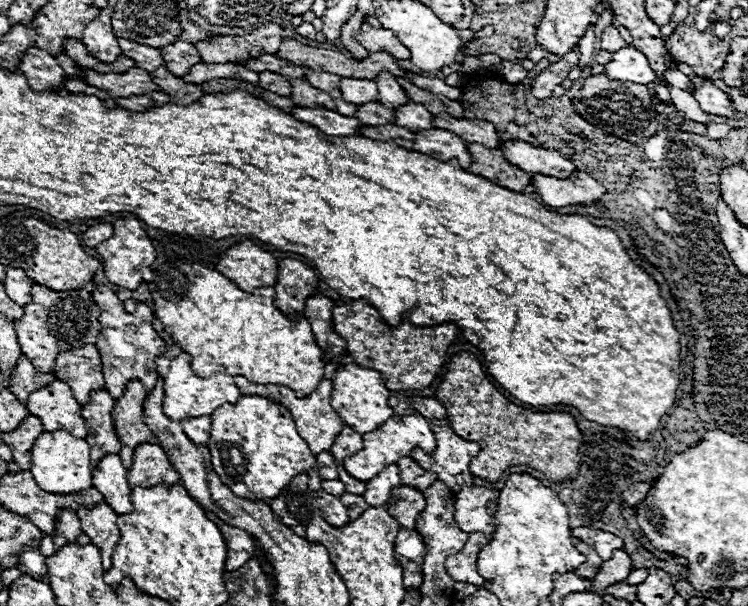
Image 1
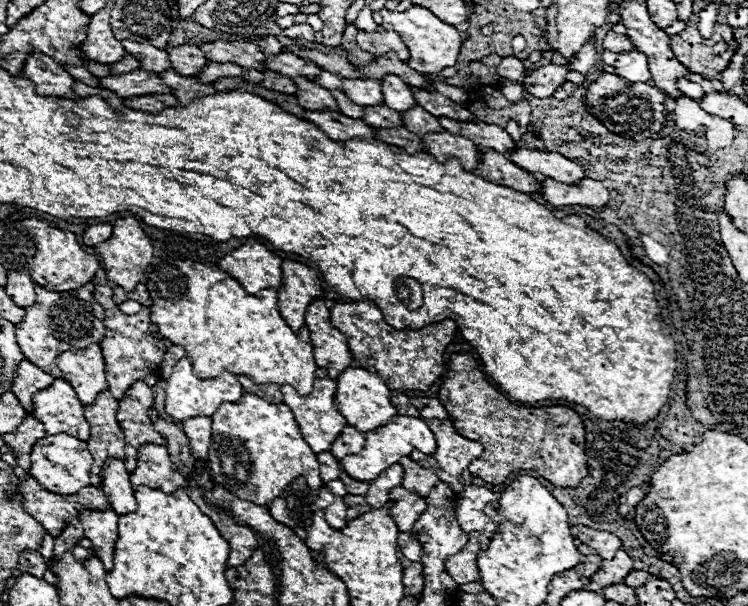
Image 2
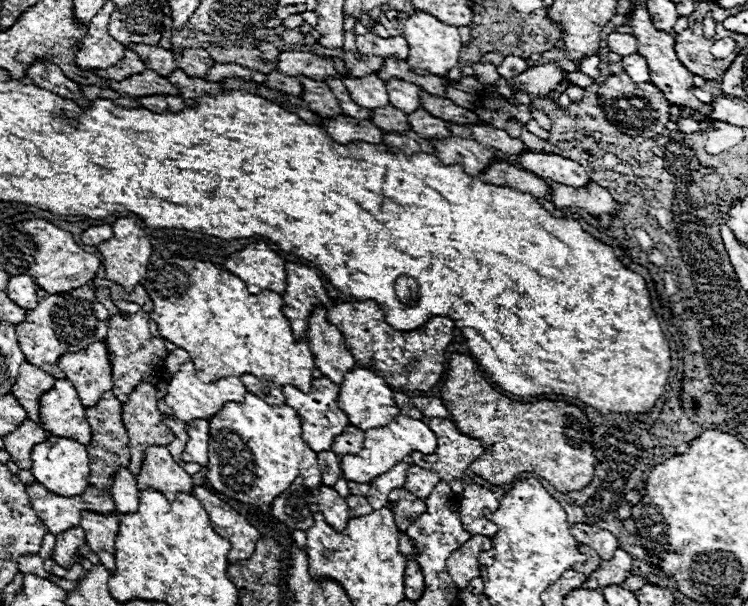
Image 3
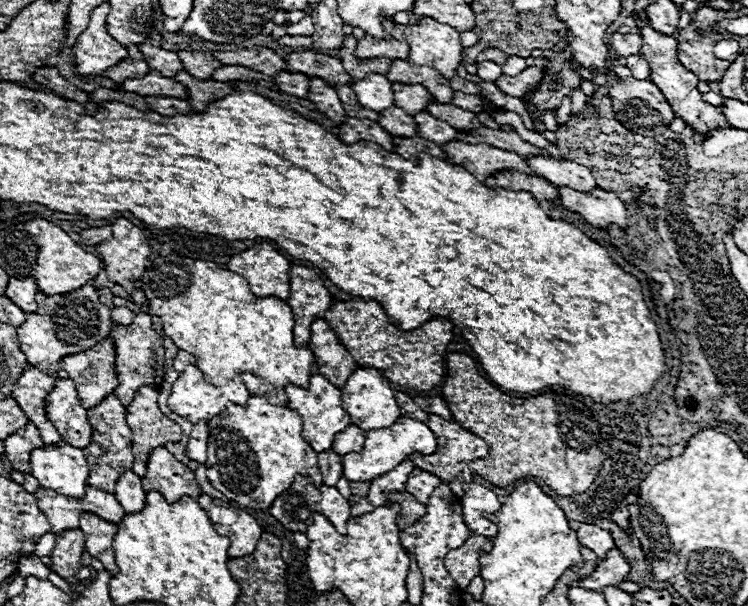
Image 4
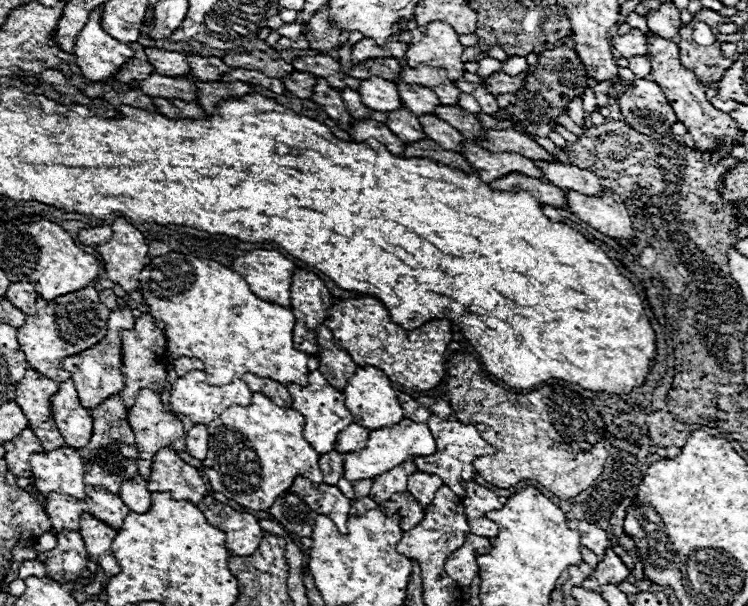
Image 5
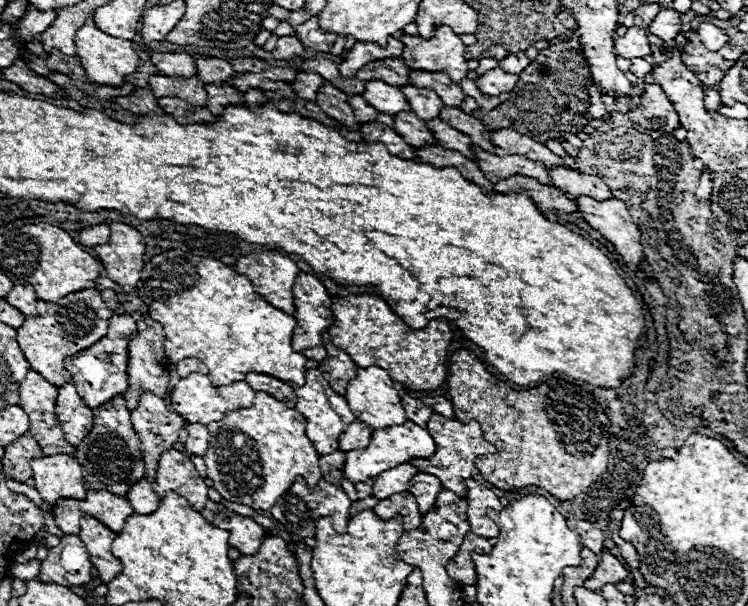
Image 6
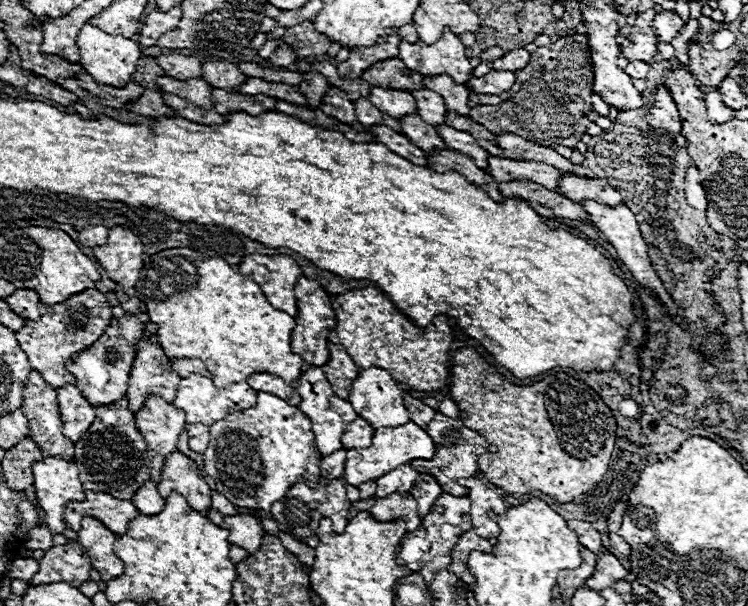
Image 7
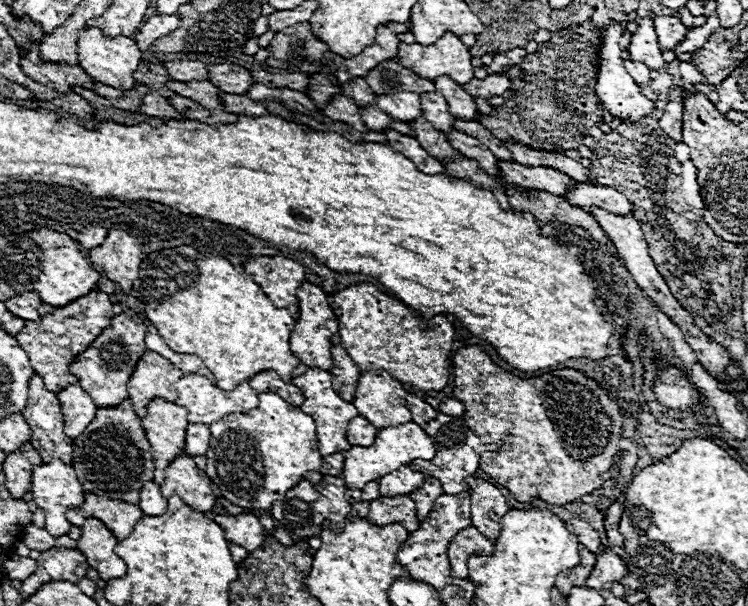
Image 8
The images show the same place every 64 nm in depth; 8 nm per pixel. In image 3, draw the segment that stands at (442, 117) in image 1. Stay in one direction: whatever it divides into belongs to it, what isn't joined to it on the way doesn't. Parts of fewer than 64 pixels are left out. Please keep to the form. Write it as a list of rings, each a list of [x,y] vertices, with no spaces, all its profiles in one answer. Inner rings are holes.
[[[448,124],[450,132],[454,136],[464,136],[466,140],[480,140],[480,144],[488,144],[504,154],[524,154],[528,152],[528,146],[520,138],[512,138],[500,128],[488,126],[488,124],[474,124],[474,126],[460,126],[460,124]]]

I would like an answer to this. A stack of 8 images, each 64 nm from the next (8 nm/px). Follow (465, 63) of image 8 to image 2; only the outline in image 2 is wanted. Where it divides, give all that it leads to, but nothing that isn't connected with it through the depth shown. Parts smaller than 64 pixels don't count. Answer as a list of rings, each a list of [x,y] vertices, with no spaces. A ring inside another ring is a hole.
[[[410,6],[406,12],[388,12],[384,8],[384,10],[380,10],[380,16],[382,16],[382,26],[386,30],[392,30],[398,36],[402,36],[404,44],[408,46],[408,50],[410,50],[408,66],[412,70],[422,72],[422,74],[436,74],[436,72],[442,72],[444,68],[456,64],[458,52],[462,46],[462,36],[458,34],[458,30],[454,26],[444,24],[430,10],[420,8],[420,6]]]

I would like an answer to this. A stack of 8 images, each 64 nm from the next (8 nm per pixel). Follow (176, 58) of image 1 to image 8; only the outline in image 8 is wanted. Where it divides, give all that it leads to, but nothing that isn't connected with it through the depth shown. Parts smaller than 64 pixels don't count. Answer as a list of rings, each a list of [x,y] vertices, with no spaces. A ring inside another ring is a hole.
[[[212,64],[210,70],[210,82],[218,86],[222,92],[248,92],[254,78],[248,70],[234,64]]]

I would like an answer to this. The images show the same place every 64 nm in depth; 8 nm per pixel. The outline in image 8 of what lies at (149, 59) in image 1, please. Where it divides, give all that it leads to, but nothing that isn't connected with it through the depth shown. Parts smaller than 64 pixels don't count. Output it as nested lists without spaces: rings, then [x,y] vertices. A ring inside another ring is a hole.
[[[176,60],[176,62],[166,62],[164,68],[168,70],[172,80],[178,82],[190,82],[190,80],[208,80],[210,72],[204,62],[198,60]]]

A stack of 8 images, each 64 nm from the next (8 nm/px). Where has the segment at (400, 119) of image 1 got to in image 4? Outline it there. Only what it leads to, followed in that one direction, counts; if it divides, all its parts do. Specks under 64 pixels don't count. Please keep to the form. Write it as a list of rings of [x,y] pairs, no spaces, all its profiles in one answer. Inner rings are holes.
[[[420,112],[414,116],[416,124],[418,124],[418,134],[422,138],[428,138],[440,146],[448,144],[448,140],[458,140],[458,132],[446,124],[444,120],[438,120],[434,116],[430,116],[428,112]]]

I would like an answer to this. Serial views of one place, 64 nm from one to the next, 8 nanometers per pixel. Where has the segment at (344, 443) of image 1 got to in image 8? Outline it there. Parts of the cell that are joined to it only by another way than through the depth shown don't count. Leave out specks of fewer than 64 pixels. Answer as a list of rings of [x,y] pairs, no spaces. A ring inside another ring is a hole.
[[[356,416],[356,420],[352,420],[348,424],[348,442],[352,446],[370,446],[376,438],[378,428],[374,428],[364,416]]]

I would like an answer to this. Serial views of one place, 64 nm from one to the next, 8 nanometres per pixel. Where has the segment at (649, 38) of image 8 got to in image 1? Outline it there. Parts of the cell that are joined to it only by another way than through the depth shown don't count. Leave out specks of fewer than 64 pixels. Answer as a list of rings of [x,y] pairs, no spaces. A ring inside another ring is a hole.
[[[608,26],[602,34],[602,50],[608,52],[618,52],[620,48],[626,48],[626,40],[620,36],[620,32],[614,26]]]

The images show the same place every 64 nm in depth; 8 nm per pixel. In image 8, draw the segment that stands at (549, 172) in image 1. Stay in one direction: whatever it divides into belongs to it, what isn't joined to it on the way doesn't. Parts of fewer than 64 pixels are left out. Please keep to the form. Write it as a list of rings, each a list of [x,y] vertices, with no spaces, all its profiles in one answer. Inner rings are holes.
[[[580,182],[576,188],[570,190],[568,198],[572,206],[582,208],[584,212],[590,212],[592,206],[598,206],[598,208],[604,208],[606,212],[616,212],[616,214],[632,212],[632,204],[626,200],[624,194],[616,192],[610,186],[602,186],[598,182],[594,184]]]

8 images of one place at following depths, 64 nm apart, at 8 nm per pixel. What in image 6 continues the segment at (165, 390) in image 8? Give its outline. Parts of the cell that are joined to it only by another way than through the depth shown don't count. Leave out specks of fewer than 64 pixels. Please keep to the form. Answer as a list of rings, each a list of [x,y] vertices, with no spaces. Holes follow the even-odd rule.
[[[148,314],[138,322],[138,336],[130,340],[130,364],[128,364],[128,390],[122,394],[126,398],[128,410],[134,410],[144,392],[152,392],[160,398],[168,396],[170,386],[170,364],[164,354],[164,330]]]

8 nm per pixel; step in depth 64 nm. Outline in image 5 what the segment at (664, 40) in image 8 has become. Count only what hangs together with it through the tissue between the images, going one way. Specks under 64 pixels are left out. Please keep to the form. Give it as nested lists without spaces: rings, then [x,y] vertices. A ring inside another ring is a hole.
[[[662,2],[660,10],[648,14],[648,28],[656,36],[664,36],[666,40],[678,40],[678,30],[682,28],[680,10],[672,2]]]

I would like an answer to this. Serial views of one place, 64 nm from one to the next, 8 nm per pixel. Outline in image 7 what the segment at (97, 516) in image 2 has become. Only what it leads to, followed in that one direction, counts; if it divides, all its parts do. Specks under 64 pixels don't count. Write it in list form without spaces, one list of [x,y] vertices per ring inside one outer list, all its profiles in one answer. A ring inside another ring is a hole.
[[[96,518],[82,520],[82,528],[78,532],[78,542],[88,552],[92,568],[96,568],[100,572],[104,582],[124,574],[124,564],[112,550],[116,540],[118,540],[118,536],[114,532],[110,532],[104,524],[100,524],[100,520],[96,520]]]

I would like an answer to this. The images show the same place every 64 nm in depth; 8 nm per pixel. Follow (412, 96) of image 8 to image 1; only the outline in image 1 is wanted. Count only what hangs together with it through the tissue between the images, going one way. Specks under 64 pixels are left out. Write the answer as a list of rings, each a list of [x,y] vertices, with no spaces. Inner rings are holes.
[[[342,78],[340,92],[344,100],[352,104],[366,104],[368,100],[378,102],[378,86],[374,80],[358,80],[358,78]]]

